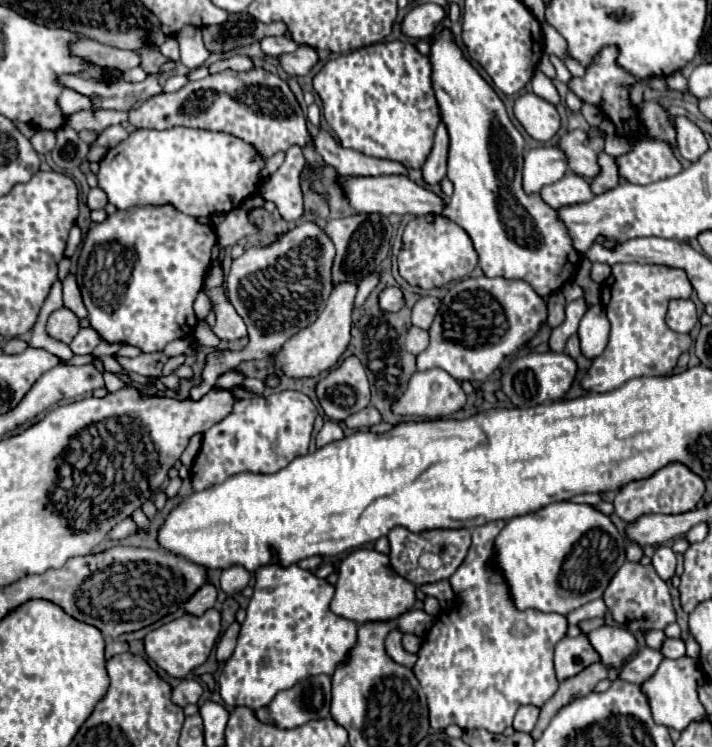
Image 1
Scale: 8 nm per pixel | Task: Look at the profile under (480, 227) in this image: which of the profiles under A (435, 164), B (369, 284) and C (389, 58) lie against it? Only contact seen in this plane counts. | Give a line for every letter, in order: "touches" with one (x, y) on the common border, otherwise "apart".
A: touches (448, 146)
B: apart
C: touches (433, 88)

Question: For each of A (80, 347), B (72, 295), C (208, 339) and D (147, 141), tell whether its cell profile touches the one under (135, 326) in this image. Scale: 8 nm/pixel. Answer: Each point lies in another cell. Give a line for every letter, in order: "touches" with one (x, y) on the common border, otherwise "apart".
A: touches (97, 331)
B: touches (81, 294)
C: touches (194, 328)
D: touches (159, 204)

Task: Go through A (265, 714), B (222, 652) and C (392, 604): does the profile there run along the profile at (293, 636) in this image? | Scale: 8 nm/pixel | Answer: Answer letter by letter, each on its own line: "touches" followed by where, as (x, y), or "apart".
A: touches (291, 687)
B: touches (235, 646)
C: touches (336, 613)

